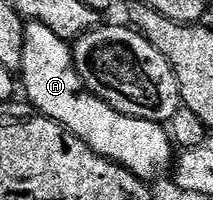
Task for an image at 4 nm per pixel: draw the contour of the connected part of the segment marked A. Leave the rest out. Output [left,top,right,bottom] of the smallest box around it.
[18,21,174,183]

